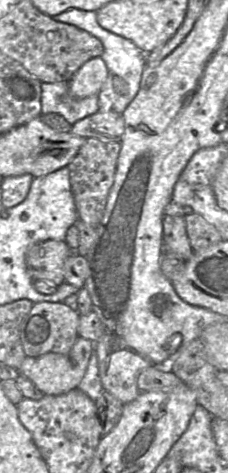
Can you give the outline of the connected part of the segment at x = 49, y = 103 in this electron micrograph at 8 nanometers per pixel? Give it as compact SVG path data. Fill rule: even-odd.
M68 81L41 83L41 114L57 113L71 125L99 110L98 95L83 99L72 98Z

